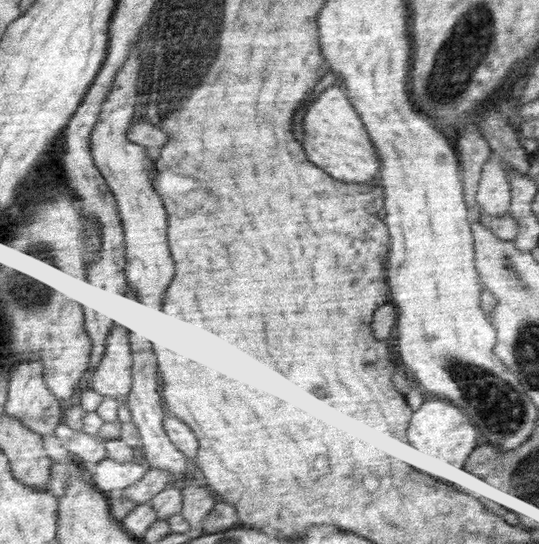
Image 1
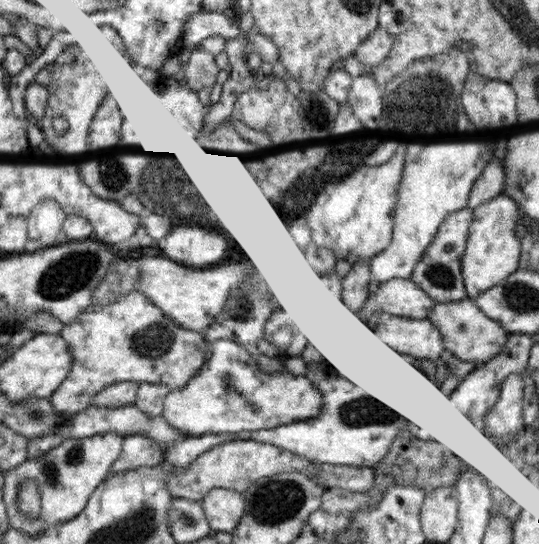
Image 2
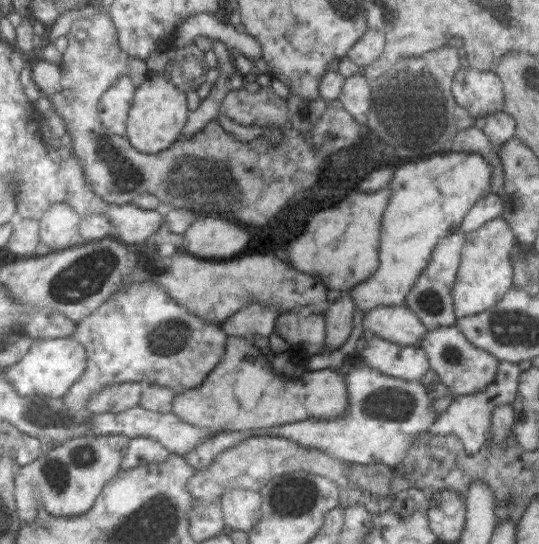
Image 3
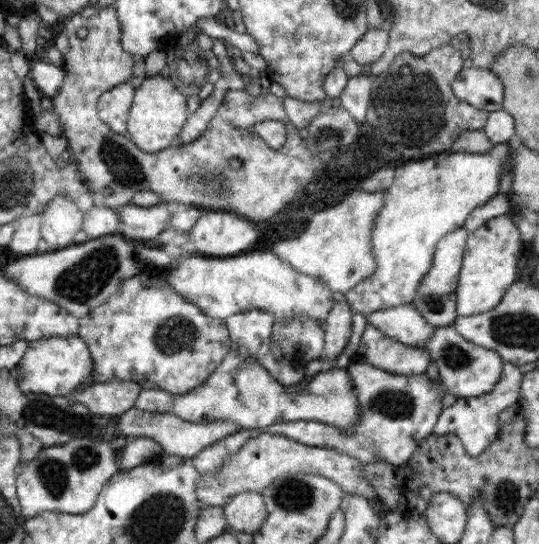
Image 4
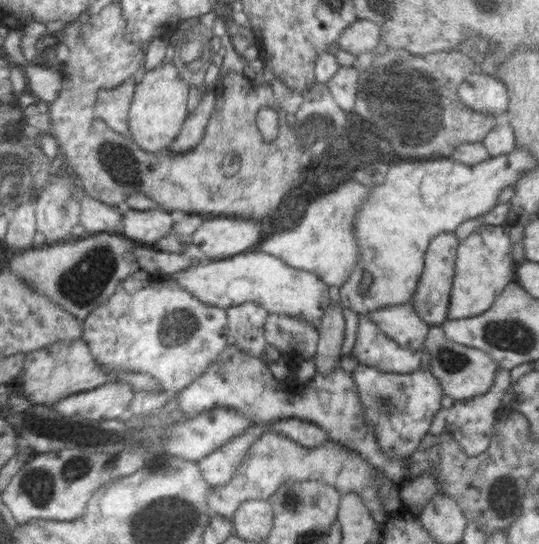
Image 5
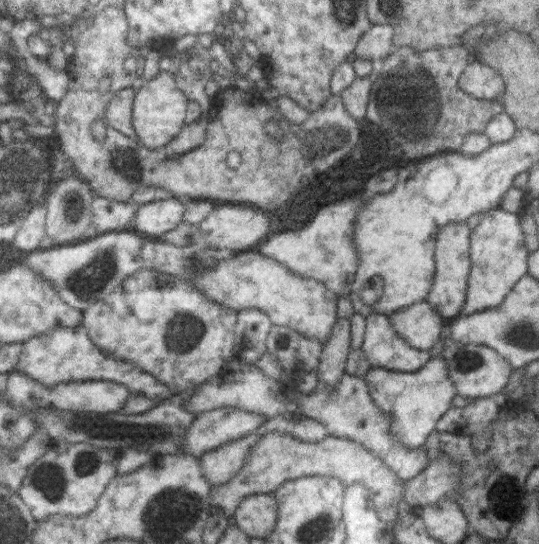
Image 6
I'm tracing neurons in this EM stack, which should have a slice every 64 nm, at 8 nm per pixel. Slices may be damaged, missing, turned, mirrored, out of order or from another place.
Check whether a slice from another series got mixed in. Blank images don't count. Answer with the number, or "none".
1

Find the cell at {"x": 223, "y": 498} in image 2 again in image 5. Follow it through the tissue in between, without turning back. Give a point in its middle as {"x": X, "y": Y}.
{"x": 254, "y": 520}

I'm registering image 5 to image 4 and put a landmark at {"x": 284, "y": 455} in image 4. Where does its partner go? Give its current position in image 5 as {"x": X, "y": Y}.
{"x": 283, "y": 459}

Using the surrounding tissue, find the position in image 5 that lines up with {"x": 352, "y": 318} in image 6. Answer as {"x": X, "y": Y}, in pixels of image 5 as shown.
{"x": 345, "y": 313}

